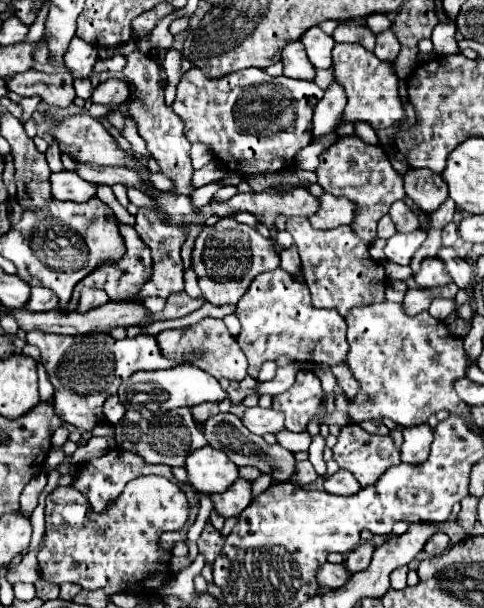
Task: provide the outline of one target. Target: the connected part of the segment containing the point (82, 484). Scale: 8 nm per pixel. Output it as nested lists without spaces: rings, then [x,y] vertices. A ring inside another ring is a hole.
[[[114,448],[114,450],[106,452],[104,456],[86,462],[86,464],[80,468],[78,476],[74,478],[74,484],[72,484],[72,486],[78,488],[80,492],[84,492],[84,494],[88,496],[90,506],[94,508],[94,512],[106,512],[108,506],[110,506],[110,502],[122,494],[124,486],[126,486],[132,478],[142,476],[142,474],[166,474],[168,480],[174,480],[174,483],[181,487],[188,498],[190,517],[195,517],[196,520],[199,512],[198,492],[194,492],[194,490],[189,488],[188,484],[178,482],[178,480],[172,476],[172,472],[170,472],[168,466],[162,466],[162,464],[154,464],[154,466],[152,466],[152,464],[146,464],[140,456],[134,456],[134,452],[122,452],[122,450]]]

